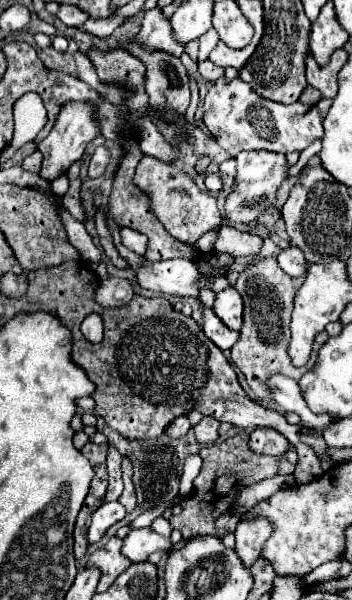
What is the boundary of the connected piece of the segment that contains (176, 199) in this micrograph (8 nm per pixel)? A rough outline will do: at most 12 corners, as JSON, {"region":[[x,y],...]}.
{"region":[[143,156],[133,182],[157,218],[193,244],[221,224],[217,200]]}

